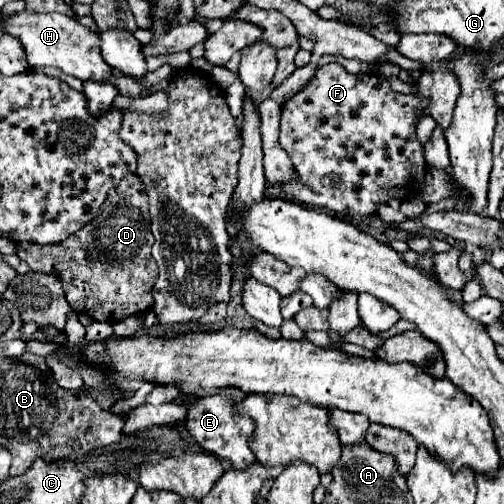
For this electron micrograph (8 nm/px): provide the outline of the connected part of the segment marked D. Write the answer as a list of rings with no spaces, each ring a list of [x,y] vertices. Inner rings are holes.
[[[126,175],[114,189],[110,189],[108,199],[100,209],[100,215],[88,225],[84,225],[78,233],[54,245],[16,243],[16,249],[18,249],[18,257],[26,261],[32,271],[42,271],[60,279],[66,299],[76,313],[94,315],[94,311],[100,313],[96,307],[106,303],[116,303],[126,311],[124,315],[142,315],[148,309],[152,309],[152,287],[158,277],[158,265],[154,265],[154,259],[150,255],[152,245],[154,245],[154,237],[150,233],[148,197],[144,193],[142,179],[138,175]]]

